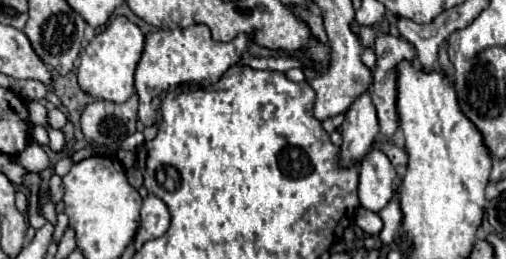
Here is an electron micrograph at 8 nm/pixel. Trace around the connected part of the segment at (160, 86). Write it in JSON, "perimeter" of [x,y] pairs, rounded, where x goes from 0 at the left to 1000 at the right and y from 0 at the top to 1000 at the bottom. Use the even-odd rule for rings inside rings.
{"perimeter":[[[383,93],[372,108],[348,108],[348,116],[308,116],[289,139],[289,178],[281,232],[269,263],[269,355],[277,371],[277,417],[273,456],[285,486],[308,479],[308,425],[304,402],[316,378],[320,355],[383,324],[383,332],[415,332],[435,309],[435,293],[462,247],[470,247],[482,208],[490,201],[490,170],[502,154],[502,131],[474,131],[458,162],[427,162],[415,139],[415,116],[407,93]]]}

